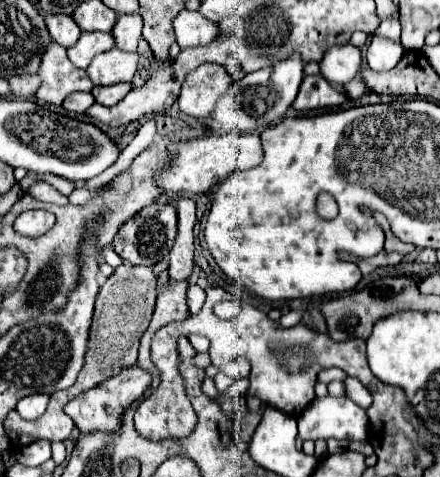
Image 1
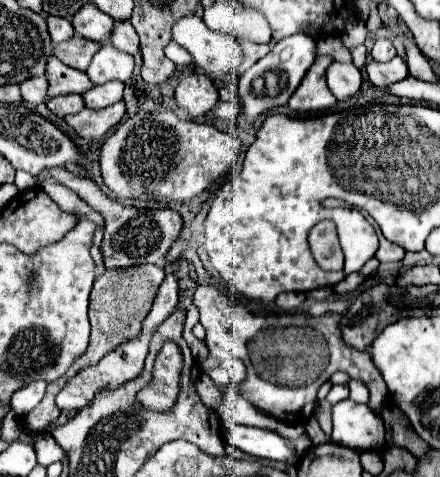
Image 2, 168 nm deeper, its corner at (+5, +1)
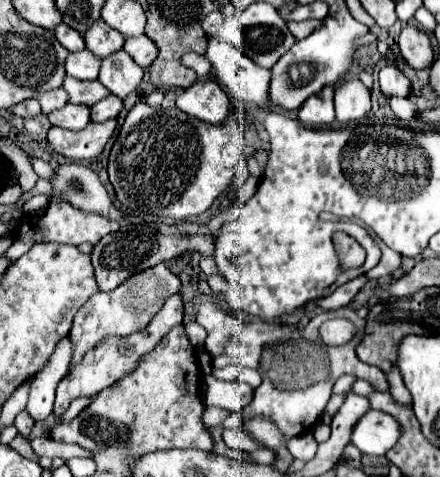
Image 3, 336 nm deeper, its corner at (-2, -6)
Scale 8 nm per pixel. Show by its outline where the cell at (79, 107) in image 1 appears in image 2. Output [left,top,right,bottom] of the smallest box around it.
[47,94,83,116]

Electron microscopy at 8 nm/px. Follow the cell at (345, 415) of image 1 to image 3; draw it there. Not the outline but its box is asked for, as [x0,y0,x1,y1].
[350,411,400,455]

